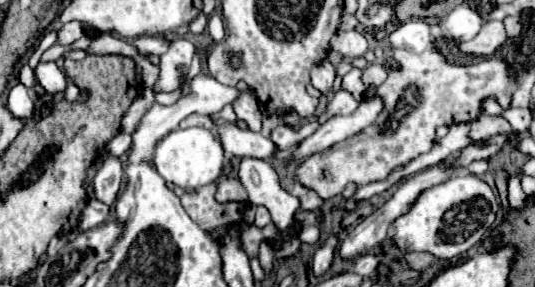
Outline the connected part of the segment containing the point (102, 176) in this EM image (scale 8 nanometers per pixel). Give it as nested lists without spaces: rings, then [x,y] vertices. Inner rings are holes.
[[[107,157],[93,179],[95,199],[113,205],[121,189],[121,179],[123,179],[123,161],[119,157]]]

